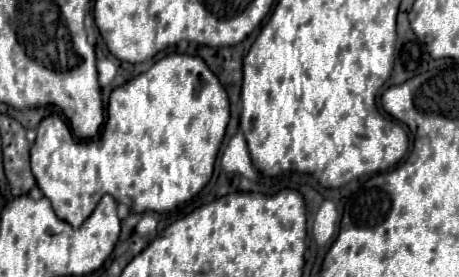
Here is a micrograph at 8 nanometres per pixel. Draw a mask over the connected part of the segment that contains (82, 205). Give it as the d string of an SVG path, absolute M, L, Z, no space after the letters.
M168 54L150 70L110 94L108 120L98 138L78 142L58 116L44 118L30 150L32 174L42 194L50 200L56 216L72 228L80 228L86 222L104 194L110 194L118 204L126 204L132 214L172 212L180 204L192 200L210 182L228 118L228 96L204 60L198 56Z

